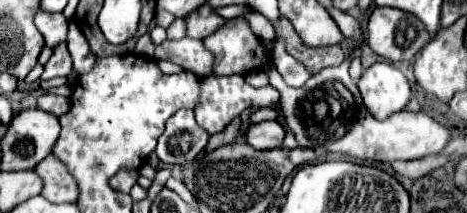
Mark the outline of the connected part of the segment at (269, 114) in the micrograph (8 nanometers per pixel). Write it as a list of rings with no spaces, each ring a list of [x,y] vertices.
[[[259,108],[251,114],[251,122],[261,122],[261,120],[277,120],[281,114],[277,108]]]

